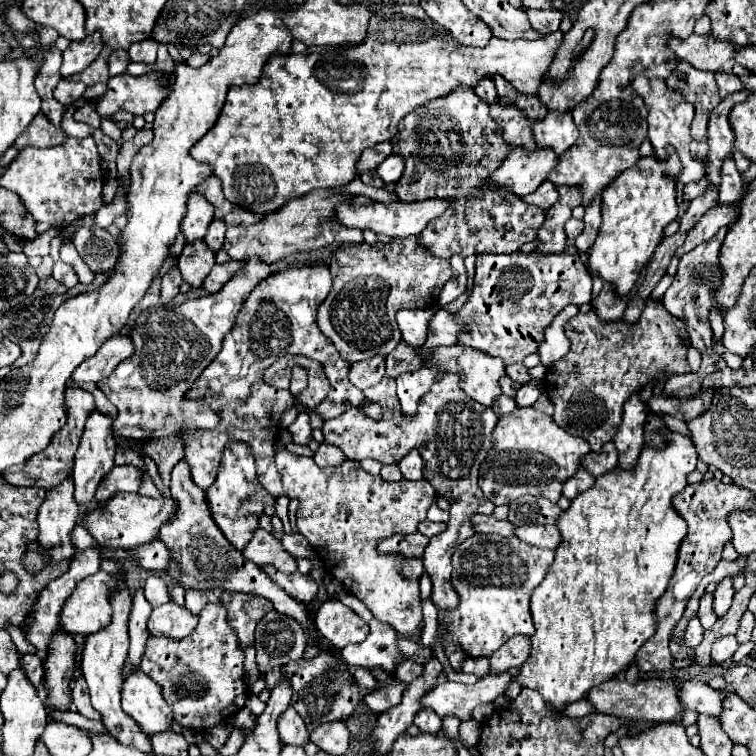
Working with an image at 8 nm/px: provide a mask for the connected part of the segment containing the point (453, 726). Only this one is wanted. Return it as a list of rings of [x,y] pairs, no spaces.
[[[449,716],[449,718],[443,720],[443,734],[449,740],[453,740],[453,742],[461,742],[461,738],[459,738],[459,724],[461,724],[461,720],[453,718],[453,716]]]

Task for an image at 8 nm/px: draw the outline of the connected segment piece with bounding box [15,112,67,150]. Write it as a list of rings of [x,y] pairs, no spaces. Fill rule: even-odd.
[[[39,112],[35,116],[35,120],[31,122],[31,128],[27,128],[27,132],[23,132],[23,136],[19,136],[19,140],[15,140],[15,148],[27,148],[27,146],[35,146],[35,148],[53,148],[53,146],[61,146],[67,140],[67,134],[53,126],[51,120]]]

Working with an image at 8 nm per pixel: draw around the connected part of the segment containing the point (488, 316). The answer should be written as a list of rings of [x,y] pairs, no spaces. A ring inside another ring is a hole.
[[[519,250],[505,256],[483,254],[477,256],[473,290],[457,312],[457,318],[469,328],[457,336],[457,344],[499,356],[505,364],[521,362],[527,354],[537,352],[545,326],[565,306],[587,302],[591,302],[591,276],[575,254],[523,254]]]

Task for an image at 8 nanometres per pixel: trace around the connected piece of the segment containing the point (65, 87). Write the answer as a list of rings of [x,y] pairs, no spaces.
[[[61,80],[57,84],[57,88],[53,90],[55,100],[59,100],[61,104],[75,104],[83,98],[85,92],[85,84],[83,82],[69,82],[69,80]]]

